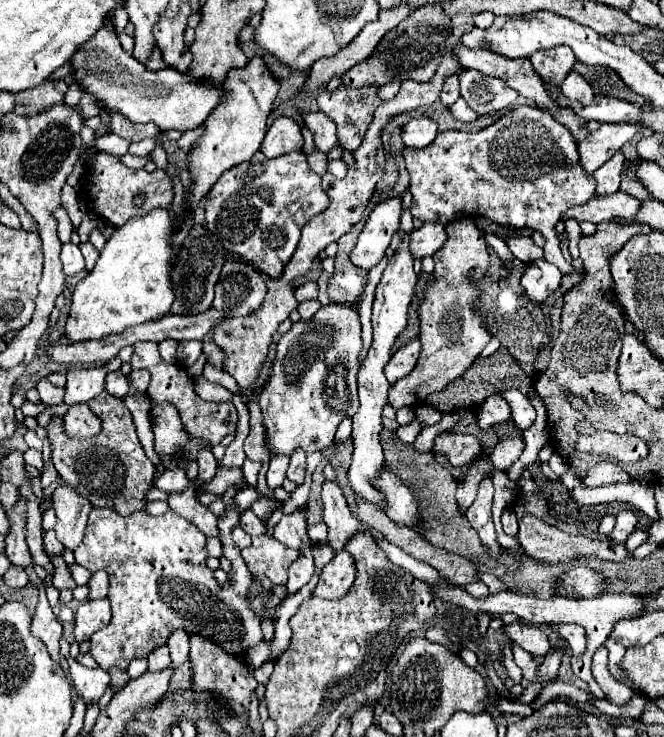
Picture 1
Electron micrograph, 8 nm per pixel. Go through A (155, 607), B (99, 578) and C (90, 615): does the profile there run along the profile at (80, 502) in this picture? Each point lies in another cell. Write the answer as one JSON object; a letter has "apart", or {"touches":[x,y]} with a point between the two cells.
{"A":{"touches":[85,529]},"B":"apart","C":"apart"}

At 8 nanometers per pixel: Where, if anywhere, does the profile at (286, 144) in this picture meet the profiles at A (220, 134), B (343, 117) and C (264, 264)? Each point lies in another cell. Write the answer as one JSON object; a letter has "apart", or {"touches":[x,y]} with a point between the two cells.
{"A":{"touches":[263,140]},"B":"apart","C":{"touches":[278,155]}}

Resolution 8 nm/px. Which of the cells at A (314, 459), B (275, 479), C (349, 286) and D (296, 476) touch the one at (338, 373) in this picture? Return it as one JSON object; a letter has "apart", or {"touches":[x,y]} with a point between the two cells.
{"A":{"touches":[314,451]},"B":{"touches":[280,455]},"C":{"touches":[345,303]},"D":{"touches":[301,449]}}

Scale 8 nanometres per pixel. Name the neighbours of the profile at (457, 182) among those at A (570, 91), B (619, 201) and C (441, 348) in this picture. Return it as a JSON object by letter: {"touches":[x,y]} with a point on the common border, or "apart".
{"A":"apart","B":{"touches":[577,205]},"C":{"touches":[460,219]}}

